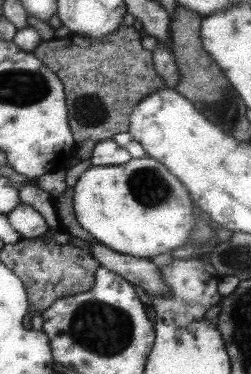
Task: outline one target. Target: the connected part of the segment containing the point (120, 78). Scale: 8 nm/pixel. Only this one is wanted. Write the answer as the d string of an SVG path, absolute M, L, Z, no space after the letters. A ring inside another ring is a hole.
M124 23L110 33L108 37L100 37L100 39L88 39L76 33L68 33L66 37L58 39L54 37L52 41L42 41L32 53L44 63L48 65L48 69L52 69L64 83L64 93L66 93L66 107L68 107L68 121L70 121L70 129L74 133L74 141L108 141L112 137L116 137L118 133L128 133L130 129L130 115L136 109L136 105L156 93L158 89L164 89L166 83L164 79L158 77L158 71L152 69L152 61L150 53L152 51L144 51L140 47L140 35L136 33L134 27L124 27Z

